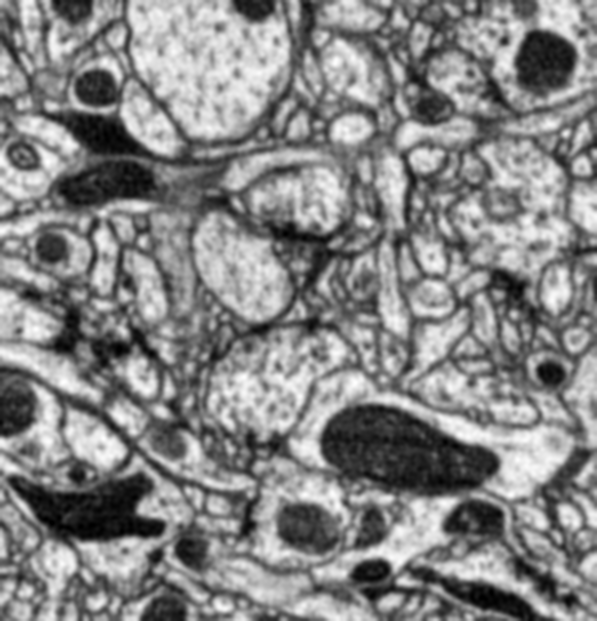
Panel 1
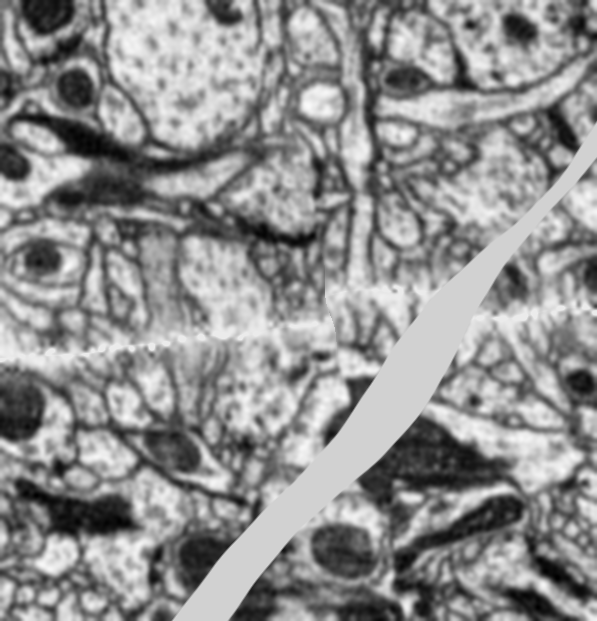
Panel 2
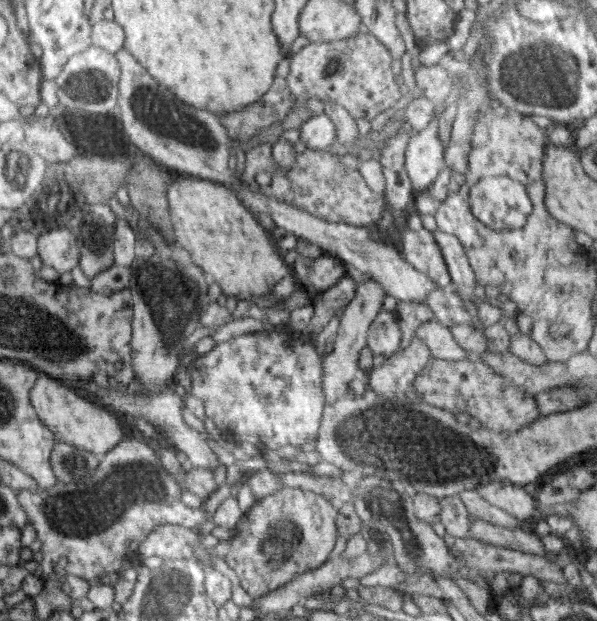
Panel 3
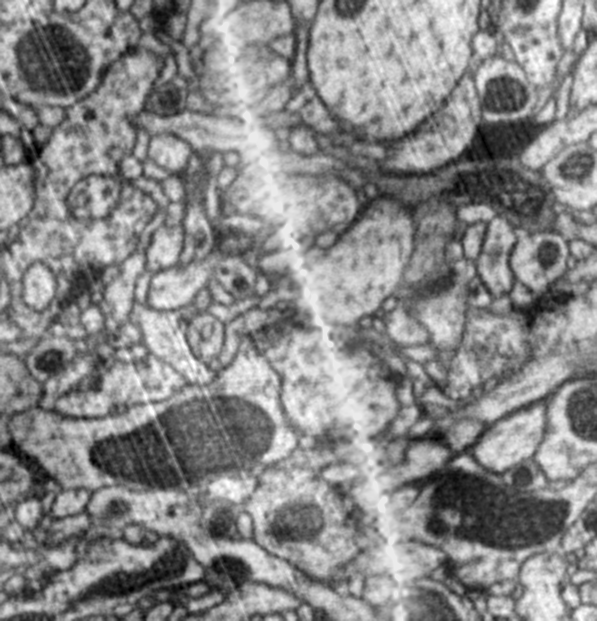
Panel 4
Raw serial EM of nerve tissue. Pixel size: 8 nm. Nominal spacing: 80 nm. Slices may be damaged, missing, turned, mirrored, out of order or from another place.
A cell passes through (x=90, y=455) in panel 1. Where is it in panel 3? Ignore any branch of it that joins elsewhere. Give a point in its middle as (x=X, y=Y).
(x=76, y=421)

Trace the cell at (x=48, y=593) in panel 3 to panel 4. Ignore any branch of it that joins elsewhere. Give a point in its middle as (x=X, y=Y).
(x=541, y=577)

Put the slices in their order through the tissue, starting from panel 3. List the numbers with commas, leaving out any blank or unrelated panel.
3, 4, 1, 2

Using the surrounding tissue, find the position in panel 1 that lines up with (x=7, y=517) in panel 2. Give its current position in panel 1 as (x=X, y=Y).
(x=5, y=516)

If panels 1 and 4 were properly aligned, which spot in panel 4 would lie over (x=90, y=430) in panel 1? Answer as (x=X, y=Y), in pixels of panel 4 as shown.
(x=508, y=437)

